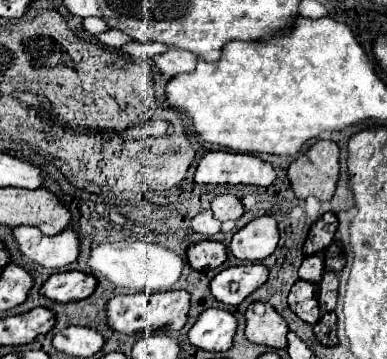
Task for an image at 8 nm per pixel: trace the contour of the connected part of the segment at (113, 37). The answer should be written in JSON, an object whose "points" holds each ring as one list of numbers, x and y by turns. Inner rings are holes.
{"points":[[108,29,108,31,104,31,104,33,92,35,92,39,98,41,100,45,106,45,106,47,120,47,120,45,132,41,128,35,124,35,124,33,118,31,118,29]]}

